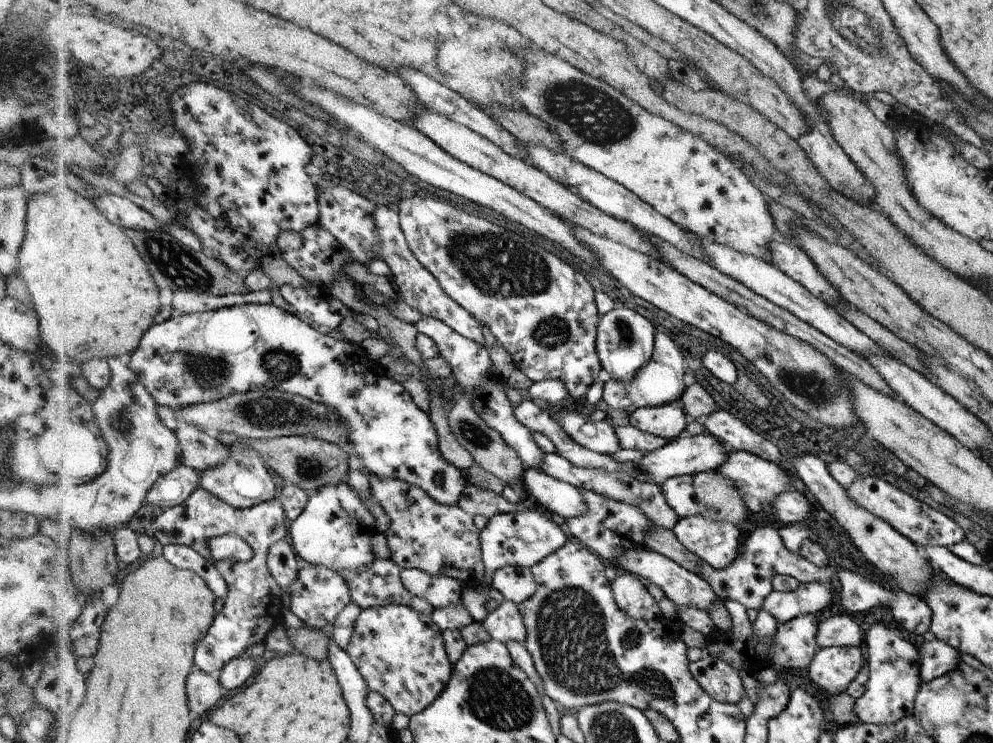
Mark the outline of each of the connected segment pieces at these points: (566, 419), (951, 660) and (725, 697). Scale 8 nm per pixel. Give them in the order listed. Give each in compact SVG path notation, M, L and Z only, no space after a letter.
M567 401L560 408L562 418L558 424L562 432L578 446L603 455L614 454L621 448L616 427L611 421L603 419L593 422L589 417L583 417L574 402Z
M939 639L924 642L918 648L920 654L920 680L931 682L938 676L954 670L961 662L961 654L952 645L945 644Z
M705 654L701 660L690 664L690 674L702 686L702 690L722 704L736 704L742 700L745 689L739 672L722 658Z

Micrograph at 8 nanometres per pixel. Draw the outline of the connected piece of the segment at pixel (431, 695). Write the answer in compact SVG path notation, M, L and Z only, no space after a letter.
M388 604L382 608L362 610L355 622L354 632L345 652L360 672L360 676L364 678L369 691L378 692L390 702L397 713L405 716L418 715L430 707L430 704L433 704L448 687L450 674L453 674L452 664L444 645L443 631L438 628L438 624L431 616L416 612L404 604Z

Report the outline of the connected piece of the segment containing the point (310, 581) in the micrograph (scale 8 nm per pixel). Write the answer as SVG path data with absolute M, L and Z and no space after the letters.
M306 566L294 580L289 590L292 592L292 611L298 613L302 620L306 620L309 629L321 630L334 624L336 616L346 608L350 602L349 586L346 586L344 577L337 571L328 569L326 566Z

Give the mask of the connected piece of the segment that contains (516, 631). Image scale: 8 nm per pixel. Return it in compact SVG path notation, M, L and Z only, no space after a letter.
M506 600L498 603L495 610L490 612L481 623L495 640L500 640L504 644L516 640L524 645L526 628L515 603Z

